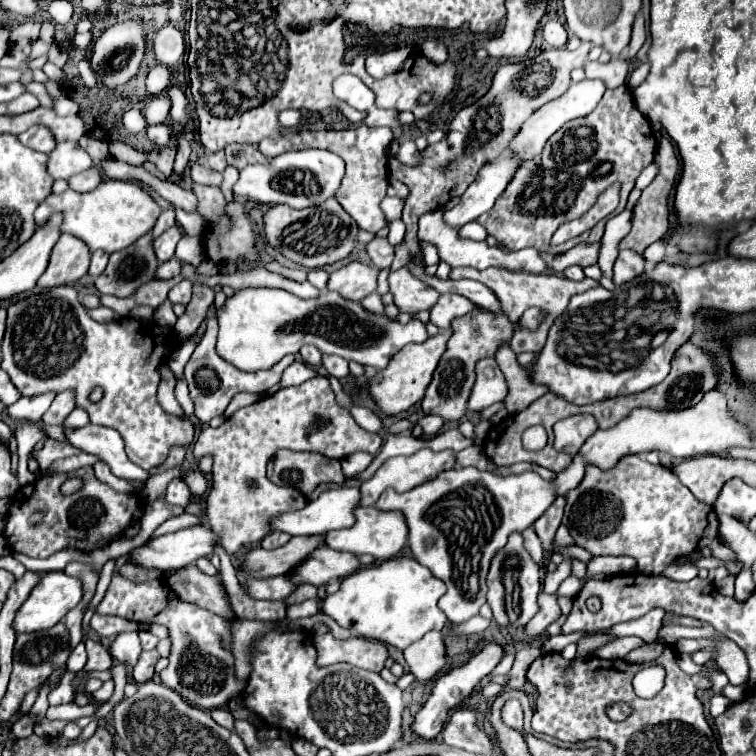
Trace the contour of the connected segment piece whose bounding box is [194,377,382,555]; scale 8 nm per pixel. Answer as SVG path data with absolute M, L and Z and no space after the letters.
M326 377L308 379L302 385L280 389L274 395L236 411L218 429L206 427L194 443L194 457L212 453L212 489L206 499L208 525L220 531L222 547L228 555L236 555L248 545L260 543L270 531L270 521L280 513L300 511L308 499L300 491L276 487L266 477L266 463L278 449L316 451L330 459L344 459L352 453L366 451L376 455L382 437L364 431L350 411L336 405L334 391Z

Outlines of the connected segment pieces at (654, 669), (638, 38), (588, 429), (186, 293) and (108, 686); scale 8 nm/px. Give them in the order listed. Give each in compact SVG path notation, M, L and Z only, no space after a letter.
M648 665L634 677L634 691L638 697L654 697L664 687L666 669L662 665Z
M638 13L636 21L634 21L634 31L632 31L632 41L630 41L630 51L628 51L628 57L630 57L630 59L638 53L638 49L640 49L640 47L642 47L642 43L644 43L644 39L646 39L644 15L642 15L642 13Z
M588 413L570 415L566 419L560 419L554 425L554 435L556 435L554 447L568 455L576 455L582 443L586 443L586 439L596 431L598 431L598 423L594 415L588 415Z
M180 281L178 285L174 285L168 293L168 299L172 303L182 303L182 305L188 305L190 299L192 299L192 283L190 281Z
M110 679L110 681L104 681L98 691L92 693L92 701L94 701L96 705L102 705L102 703L106 703L112 695L114 695L114 681Z

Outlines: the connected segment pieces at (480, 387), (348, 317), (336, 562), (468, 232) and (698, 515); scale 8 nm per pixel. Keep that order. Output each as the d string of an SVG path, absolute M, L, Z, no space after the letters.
M482 359L476 365L476 373L478 377L468 399L468 409L480 413L498 401L504 401L508 395L508 385L496 359Z
M242 289L234 297L228 297L226 307L216 311L218 317L218 343L216 351L222 359L232 363L242 371L260 371L270 369L284 355L296 355L304 345L314 345L324 355L338 355L346 361L356 361L360 365L372 365L376 369L384 369L388 361L408 343L422 343L428 339L426 325L418 319L410 319L402 325L398 319L388 317L386 313L370 313L360 303L344 299L334 291L324 291L316 299L300 299L282 289Z
M320 547L316 555L310 555L304 561L304 567L296 567L292 571L292 579L304 579L304 583L312 583L316 587L326 585L330 579L344 579L346 575L356 573L362 563L356 555L346 551L334 551L330 547Z
M476 221L464 225L464 227L460 229L460 235L466 237L466 239L474 239L474 241L486 241L486 237L488 237L486 229L484 229L482 225L478 225Z
M626 455L620 463L608 471L596 465L586 465L582 483L568 491L562 523L568 527L576 545L584 547L592 555L630 555L638 561L638 569L644 575L660 575L672 561L684 555L692 555L704 547L710 547L712 557L722 561L736 561L736 553L720 539L720 523L714 509L698 501L676 477L676 473L662 465L652 465L638 455Z

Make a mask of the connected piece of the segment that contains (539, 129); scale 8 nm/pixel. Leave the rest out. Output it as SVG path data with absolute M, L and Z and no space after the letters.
M584 79L584 81L580 81L580 83L572 83L564 97L546 103L544 107L540 107L540 109L522 125L520 133L512 139L510 147L514 147L516 151L518 151L518 149L522 151L522 157L524 157L522 161L528 161L528 159L536 157L536 155L542 151L546 139L550 139L550 135L554 135L562 125L566 125L568 121L572 121L572 119L576 119L576 117L588 115L588 113L598 105L598 101L602 99L604 91L606 91L606 87L604 87L604 83L598 81L598 79L596 79L596 81Z

